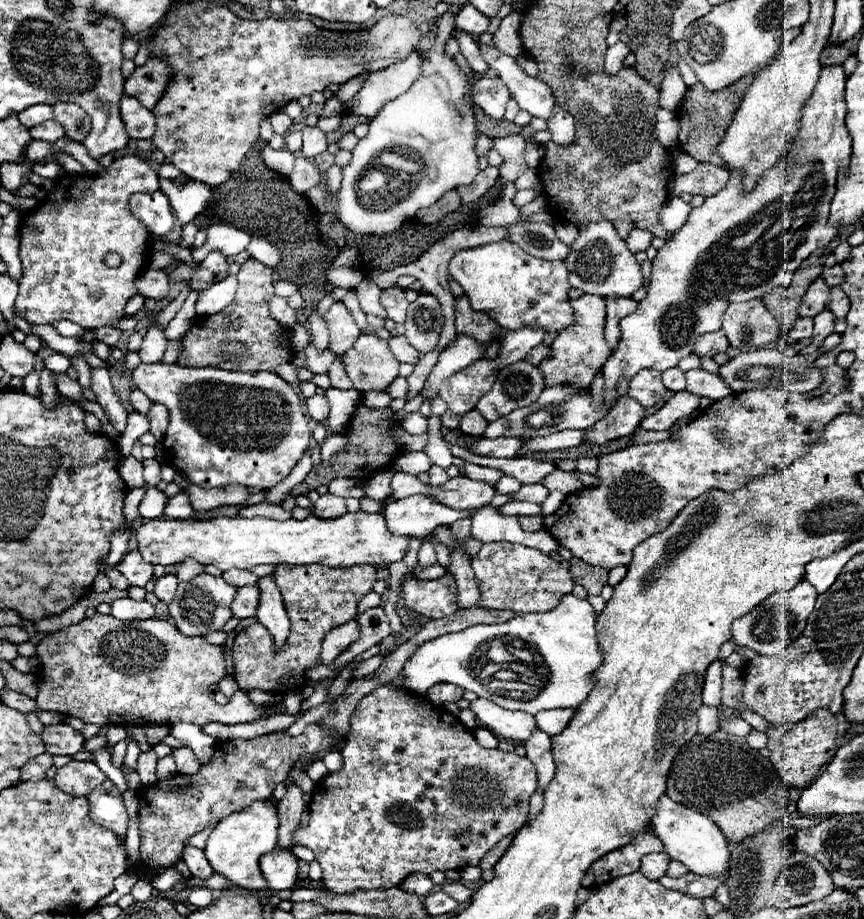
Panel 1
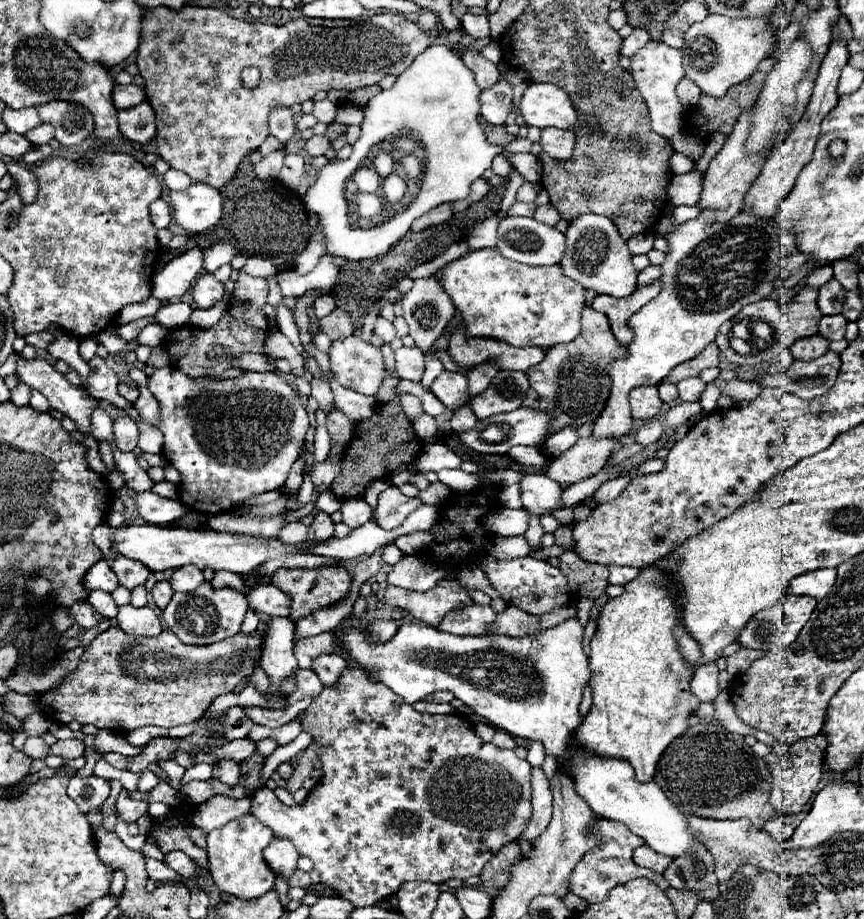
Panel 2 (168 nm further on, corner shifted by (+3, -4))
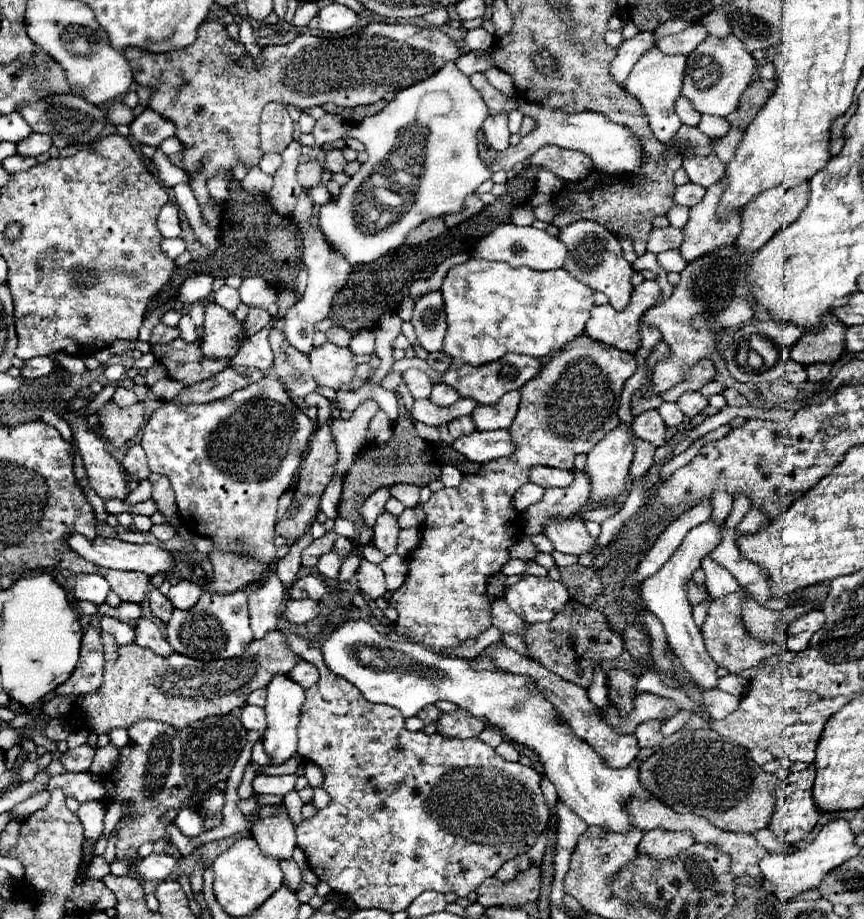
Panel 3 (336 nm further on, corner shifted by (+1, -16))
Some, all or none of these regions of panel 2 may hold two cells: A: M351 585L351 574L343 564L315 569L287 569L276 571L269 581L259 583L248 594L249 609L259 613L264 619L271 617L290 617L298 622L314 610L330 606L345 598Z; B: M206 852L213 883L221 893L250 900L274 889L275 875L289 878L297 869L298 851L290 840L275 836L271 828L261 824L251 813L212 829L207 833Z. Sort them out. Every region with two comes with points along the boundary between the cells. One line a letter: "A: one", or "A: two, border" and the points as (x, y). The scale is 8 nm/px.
A: two, border (269, 581), (290, 599), (289, 616)
B: two, border (274, 835), (262, 850), (262, 854), (264, 861), (275, 874)

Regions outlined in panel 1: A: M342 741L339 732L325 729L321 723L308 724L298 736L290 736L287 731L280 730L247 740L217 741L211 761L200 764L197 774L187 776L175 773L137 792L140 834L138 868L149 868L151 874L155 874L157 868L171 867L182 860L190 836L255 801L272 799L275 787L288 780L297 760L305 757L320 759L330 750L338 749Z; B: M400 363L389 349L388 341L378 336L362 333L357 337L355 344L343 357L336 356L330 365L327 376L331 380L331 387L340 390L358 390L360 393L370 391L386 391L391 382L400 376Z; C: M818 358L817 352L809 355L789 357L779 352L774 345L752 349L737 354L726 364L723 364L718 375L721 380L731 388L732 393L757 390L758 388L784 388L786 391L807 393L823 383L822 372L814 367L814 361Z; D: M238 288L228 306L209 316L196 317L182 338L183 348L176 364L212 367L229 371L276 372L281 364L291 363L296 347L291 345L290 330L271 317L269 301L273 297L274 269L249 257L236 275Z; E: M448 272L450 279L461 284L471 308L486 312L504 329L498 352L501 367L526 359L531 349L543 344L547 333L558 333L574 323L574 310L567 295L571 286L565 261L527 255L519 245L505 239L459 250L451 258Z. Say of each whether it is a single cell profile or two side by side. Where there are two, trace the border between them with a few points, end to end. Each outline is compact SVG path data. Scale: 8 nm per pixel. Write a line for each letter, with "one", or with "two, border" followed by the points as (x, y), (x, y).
A: one
B: two, border (342, 357), (341, 362), (353, 388)
C: one
D: one
E: two, border (505, 332), (509, 329), (518, 329), (528, 324), (537, 327), (541, 326), (548, 332)

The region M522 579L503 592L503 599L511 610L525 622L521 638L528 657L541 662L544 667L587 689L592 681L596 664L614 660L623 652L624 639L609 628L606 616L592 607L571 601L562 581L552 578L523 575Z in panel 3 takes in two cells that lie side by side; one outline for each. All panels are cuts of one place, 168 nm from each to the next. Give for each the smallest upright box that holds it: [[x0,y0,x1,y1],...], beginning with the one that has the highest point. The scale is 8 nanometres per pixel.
[[503,575,571,623],[521,601,624,689]]

